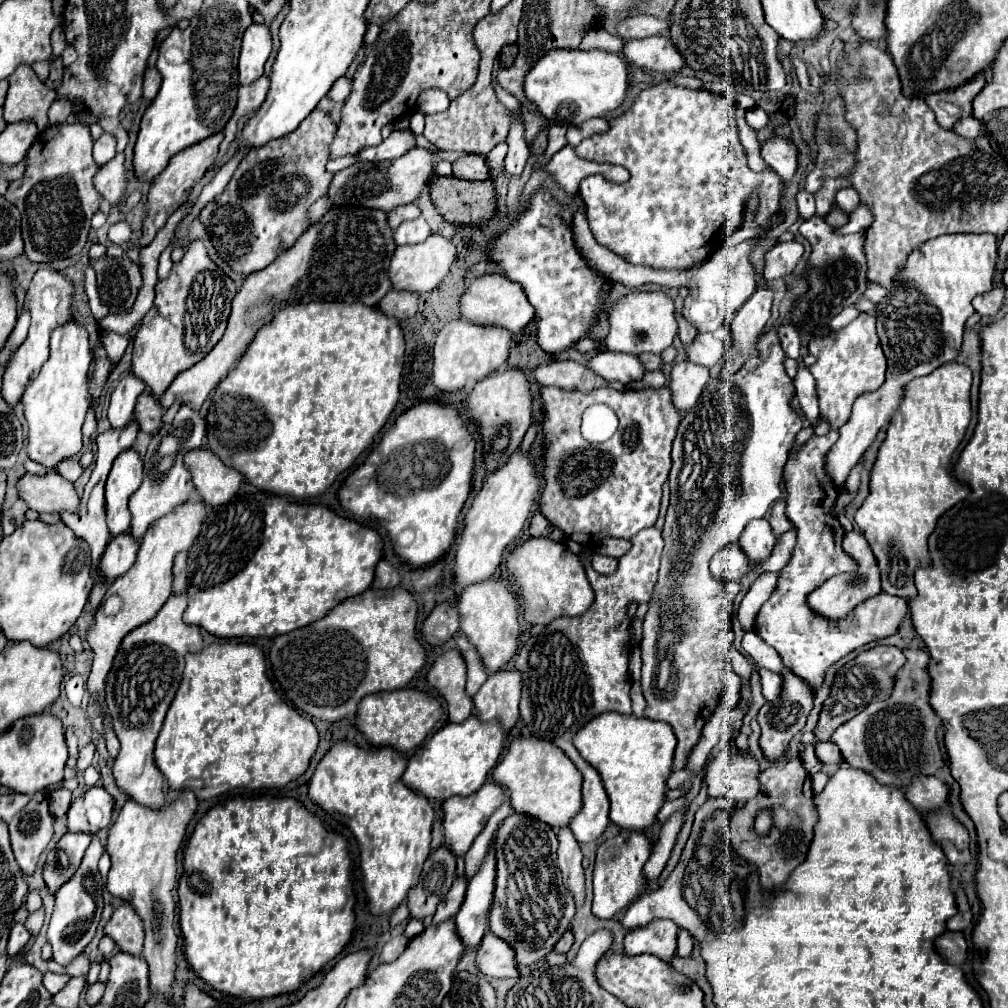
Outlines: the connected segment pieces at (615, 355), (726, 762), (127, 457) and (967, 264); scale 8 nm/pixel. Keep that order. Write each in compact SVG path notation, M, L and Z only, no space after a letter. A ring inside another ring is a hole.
M600 350L588 360L588 368L606 380L618 380L628 384L630 380L640 380L644 376L644 366L632 354Z
M750 754L716 756L706 766L708 796L726 796L734 802L748 802L758 796L758 762Z
M126 450L114 460L104 492L106 522L112 536L124 534L128 530L128 498L138 490L140 484L142 484L142 460L138 452Z
M946 234L932 240L926 240L918 248L914 248L904 264L904 270L896 276L894 288L888 292L884 302L880 300L876 304L876 324L878 324L878 338L882 344L882 350L888 358L888 374L886 382L870 394L858 396L854 404L854 414L850 416L848 424L840 428L840 438L832 446L832 450L826 456L826 472L832 478L832 484L842 490L850 470L860 462L864 450L874 442L878 430L888 424L892 418L892 412L896 412L900 404L900 396L904 394L904 384L912 378L926 376L928 372L936 370L940 364L956 360L962 344L964 324L970 314L974 314L972 298L976 294L988 292L992 288L992 272L998 260L998 240L992 234Z

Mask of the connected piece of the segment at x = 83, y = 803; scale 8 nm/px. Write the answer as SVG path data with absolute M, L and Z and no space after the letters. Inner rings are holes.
M100 786L90 788L84 796L72 802L68 810L68 832L86 832L96 834L102 828L108 828L112 822L114 798Z

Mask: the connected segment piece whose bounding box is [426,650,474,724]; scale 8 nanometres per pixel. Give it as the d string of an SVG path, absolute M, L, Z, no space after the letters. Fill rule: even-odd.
M448 650L436 658L426 674L428 684L446 700L448 722L464 722L472 714L472 698L466 694L466 662L458 650Z

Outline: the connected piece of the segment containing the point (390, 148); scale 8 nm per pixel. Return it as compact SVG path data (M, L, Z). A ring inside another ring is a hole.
M394 130L382 144L368 146L358 152L358 160L374 162L374 160L394 160L402 156L410 146L416 146L414 134L408 130Z

